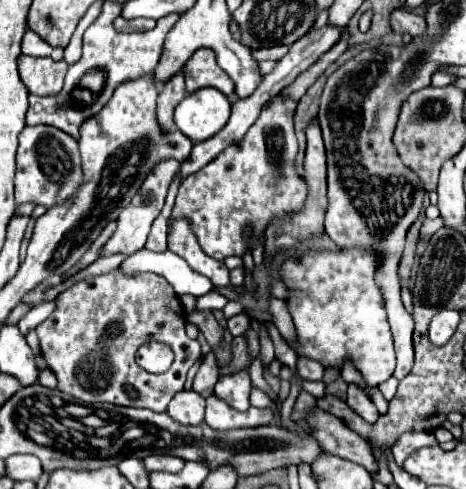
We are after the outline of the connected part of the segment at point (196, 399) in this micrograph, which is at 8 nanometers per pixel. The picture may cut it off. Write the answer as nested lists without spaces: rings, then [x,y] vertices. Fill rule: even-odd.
[[[194,389],[176,393],[166,409],[166,413],[182,425],[200,425],[204,421],[204,411],[206,411],[206,399]]]

